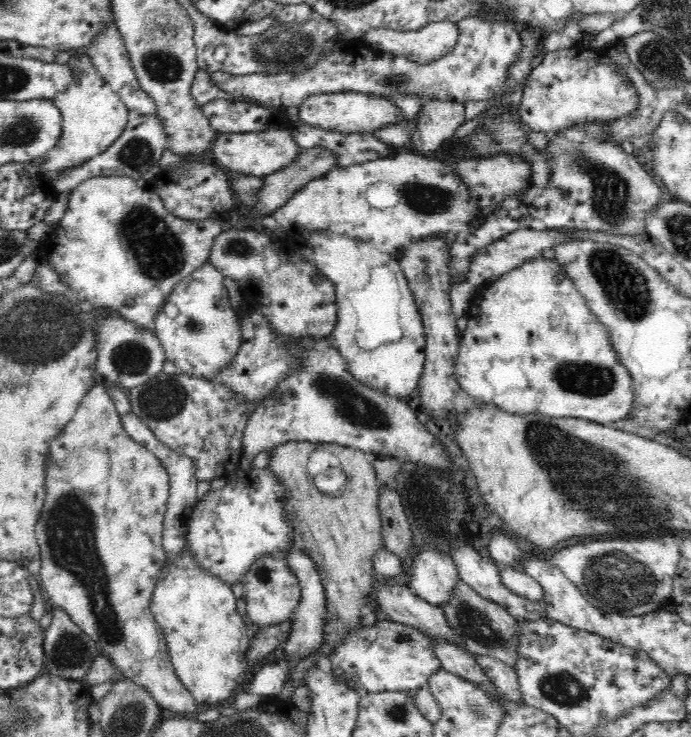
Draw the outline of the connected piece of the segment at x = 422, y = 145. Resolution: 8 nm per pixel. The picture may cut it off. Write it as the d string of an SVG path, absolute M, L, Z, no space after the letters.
M428 97L418 113L418 121L412 132L411 150L420 155L438 150L464 121L462 101Z

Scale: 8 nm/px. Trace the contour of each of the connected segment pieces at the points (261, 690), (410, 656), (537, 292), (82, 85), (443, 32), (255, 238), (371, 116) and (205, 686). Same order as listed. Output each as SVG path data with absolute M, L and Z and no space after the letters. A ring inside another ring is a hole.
M265 661L262 669L254 674L248 691L253 695L262 696L263 699L276 698L289 678L283 663Z
M381 617L372 626L357 626L348 632L344 642L328 655L332 673L349 687L364 688L370 692L414 691L426 687L432 674L442 663L434 653L430 637L420 629L401 622L390 622Z
M542 256L536 257L522 264L516 268L501 274L495 281L483 285L475 294L471 301L469 311L466 314L468 323L465 330L460 332L460 344L458 354L454 357L454 372L453 377L457 380L459 387L464 392L467 392L474 398L498 406L503 411L520 416L528 413L538 413L554 418L583 418L586 420L594 420L600 424L608 424L608 422L616 422L616 420L627 419L627 416L634 410L634 379L630 375L630 371L620 361L620 357L614 351L612 343L610 343L610 331L608 327L604 327L598 317L592 313L586 299L584 299L580 292L576 289L573 280L564 272L562 265L558 264L555 259L546 259ZM494 358L500 358L504 364L512 364L514 368L510 370L510 376L502 382L492 382L490 376L486 376L486 372L490 372L494 368Z
M76 52L70 57L67 66L77 74L77 81L66 85L53 99L54 106L62 115L62 134L55 148L46 154L47 160L41 165L42 177L49 185L58 175L64 174L70 168L82 166L86 160L106 152L106 149L123 133L132 111L117 95L110 85L96 71L90 55Z
M450 21L434 22L420 28L420 30L392 30L391 28L372 28L364 34L362 41L374 52L389 52L396 56L405 56L408 60L420 64L430 64L434 60L440 60L442 56L450 54L458 42L458 34L461 25Z
M231 228L221 232L210 249L209 261L224 276L240 283L248 283L262 297L260 312L273 328L294 338L319 340L330 336L337 323L335 286L309 261L288 256L282 240L269 232Z
M333 92L307 96L298 106L299 119L306 124L339 133L371 133L401 119L398 107L384 96L362 92Z
M184 547L177 559L167 560L164 568L160 569L149 607L162 629L175 674L191 692L192 697L198 703L217 707L232 695L236 696L235 688L243 684L246 674L251 670L246 663L246 652L250 648L251 638L244 617L238 612L237 599L230 584L200 567L194 559L194 553Z

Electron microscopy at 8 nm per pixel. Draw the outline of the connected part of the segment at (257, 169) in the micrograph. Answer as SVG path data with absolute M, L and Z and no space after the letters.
M289 124L264 131L218 133L211 150L212 157L218 161L218 166L226 172L242 173L248 177L266 177L274 174L292 164L298 158L298 154L304 152L304 148L293 139Z

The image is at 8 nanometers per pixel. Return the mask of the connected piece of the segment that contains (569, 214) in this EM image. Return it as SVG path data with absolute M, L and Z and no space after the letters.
M598 121L593 123L575 124L549 135L546 154L543 154L550 164L552 175L550 182L543 190L536 190L527 200L527 207L534 219L542 220L548 230L568 228L580 231L600 231L606 234L640 235L646 234L646 218L660 202L660 186L652 178L651 171L639 164L632 153L622 149L618 141L614 141L606 131L614 121Z

